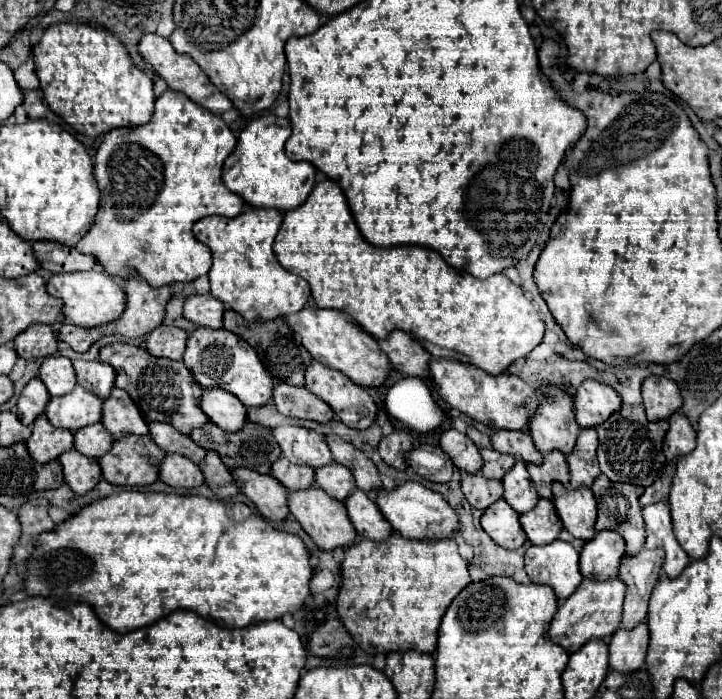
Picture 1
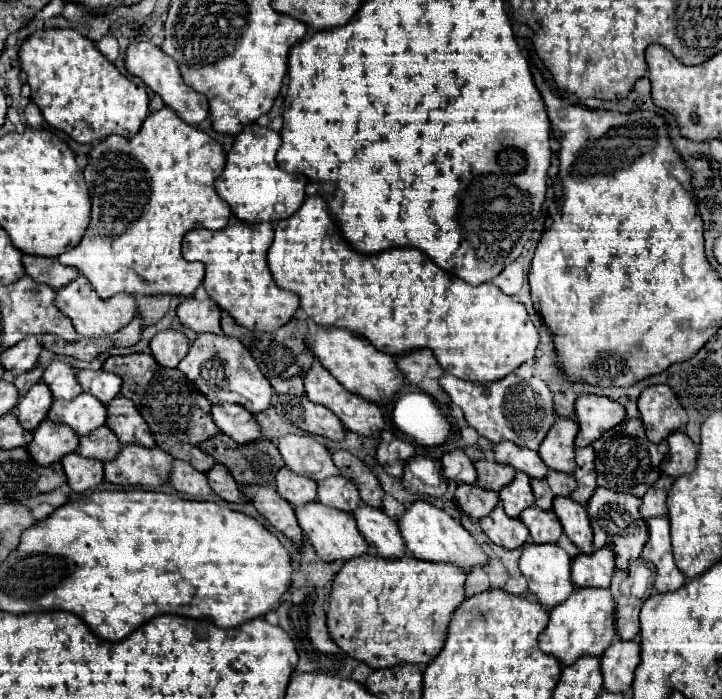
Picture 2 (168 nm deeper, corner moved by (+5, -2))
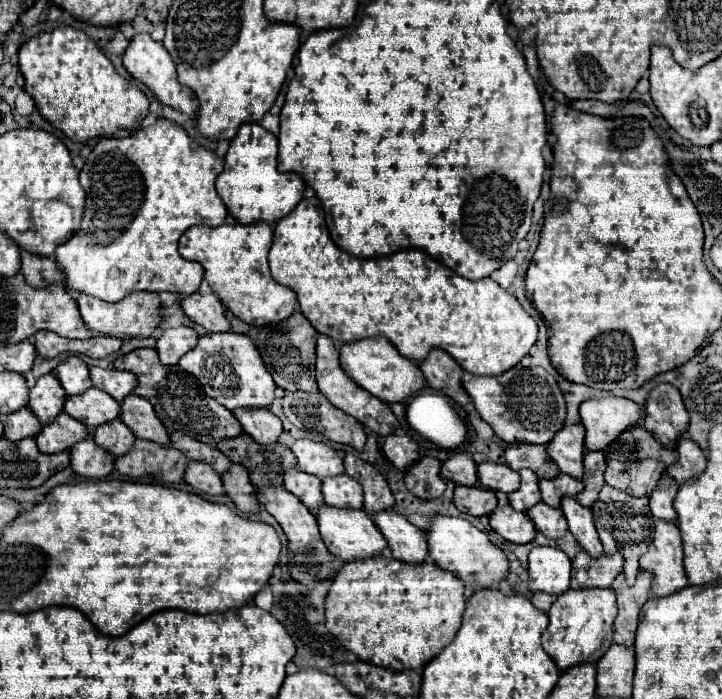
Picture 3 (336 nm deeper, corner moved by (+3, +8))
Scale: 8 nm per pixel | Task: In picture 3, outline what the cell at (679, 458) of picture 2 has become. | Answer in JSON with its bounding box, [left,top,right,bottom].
[666,437,706,485]

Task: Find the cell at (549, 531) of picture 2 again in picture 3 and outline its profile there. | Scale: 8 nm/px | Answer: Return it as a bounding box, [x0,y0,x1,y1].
[526,503,568,539]

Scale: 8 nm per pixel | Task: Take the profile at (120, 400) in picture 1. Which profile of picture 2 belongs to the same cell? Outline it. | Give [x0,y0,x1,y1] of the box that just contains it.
[106,395,154,447]

